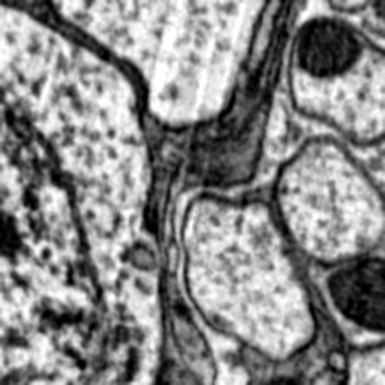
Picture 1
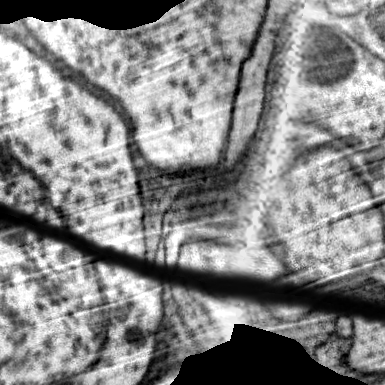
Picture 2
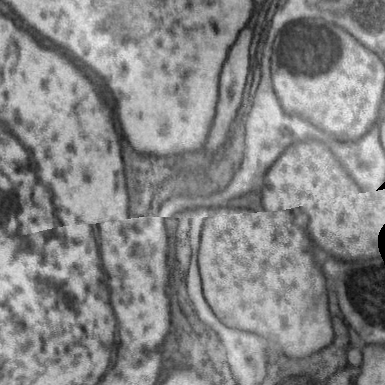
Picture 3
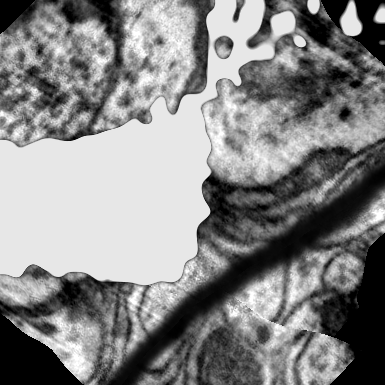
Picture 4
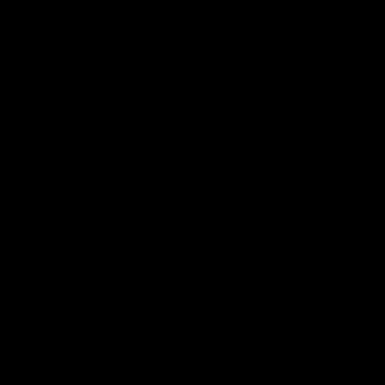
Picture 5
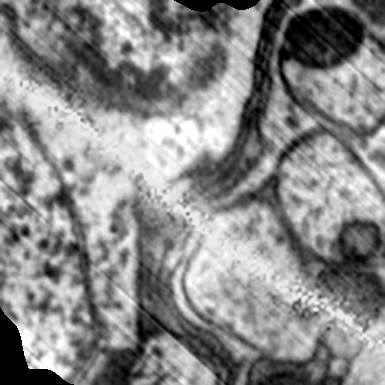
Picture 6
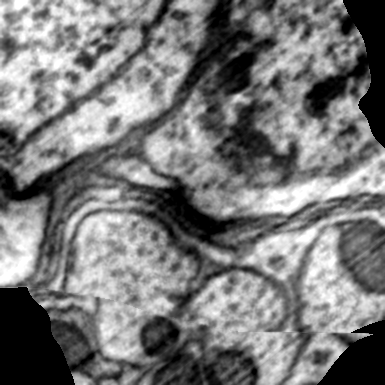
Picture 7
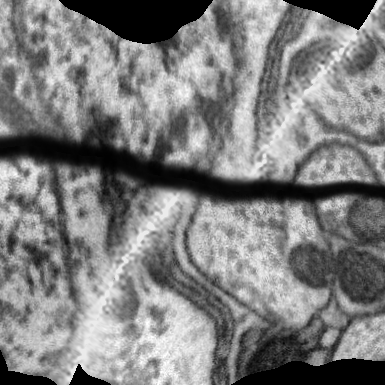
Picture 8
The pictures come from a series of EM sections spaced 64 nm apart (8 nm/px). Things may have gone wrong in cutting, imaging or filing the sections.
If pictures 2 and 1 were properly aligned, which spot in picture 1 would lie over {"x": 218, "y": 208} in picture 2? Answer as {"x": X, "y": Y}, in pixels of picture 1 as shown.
{"x": 224, "y": 171}

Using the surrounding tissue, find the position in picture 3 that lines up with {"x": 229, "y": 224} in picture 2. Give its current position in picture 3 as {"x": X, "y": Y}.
{"x": 216, "y": 186}

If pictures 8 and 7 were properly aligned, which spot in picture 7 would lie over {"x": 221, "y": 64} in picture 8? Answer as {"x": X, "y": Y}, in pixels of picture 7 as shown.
{"x": 330, "y": 160}

